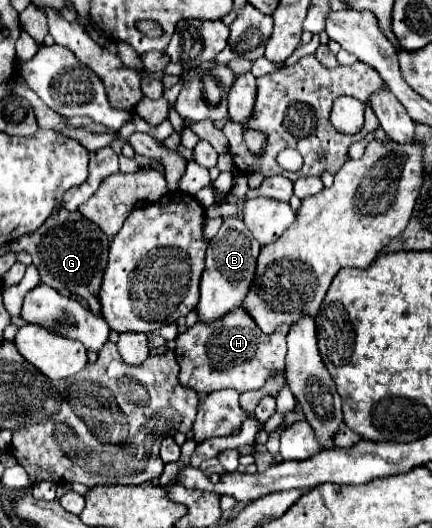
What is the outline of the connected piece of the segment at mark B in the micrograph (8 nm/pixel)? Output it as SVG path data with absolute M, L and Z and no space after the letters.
M237 217L223 219L219 233L209 241L207 265L201 277L201 299L197 303L197 317L201 323L211 323L241 307L255 277L259 251L261 251L261 245L249 233L249 229L241 219Z

